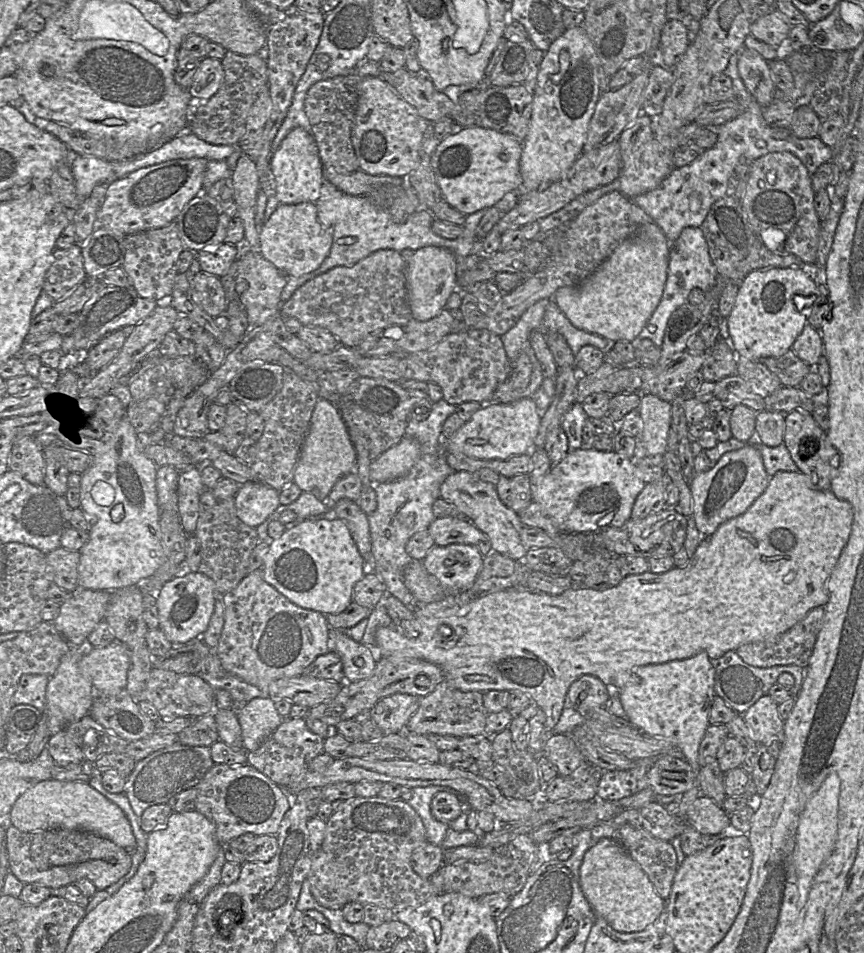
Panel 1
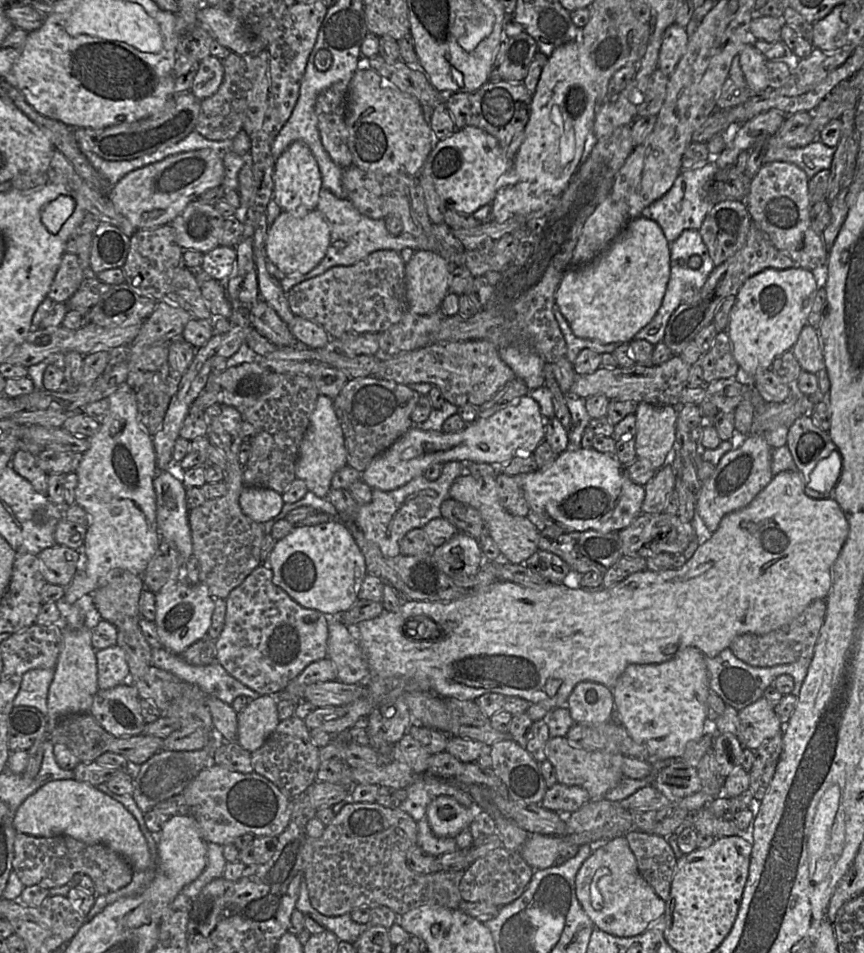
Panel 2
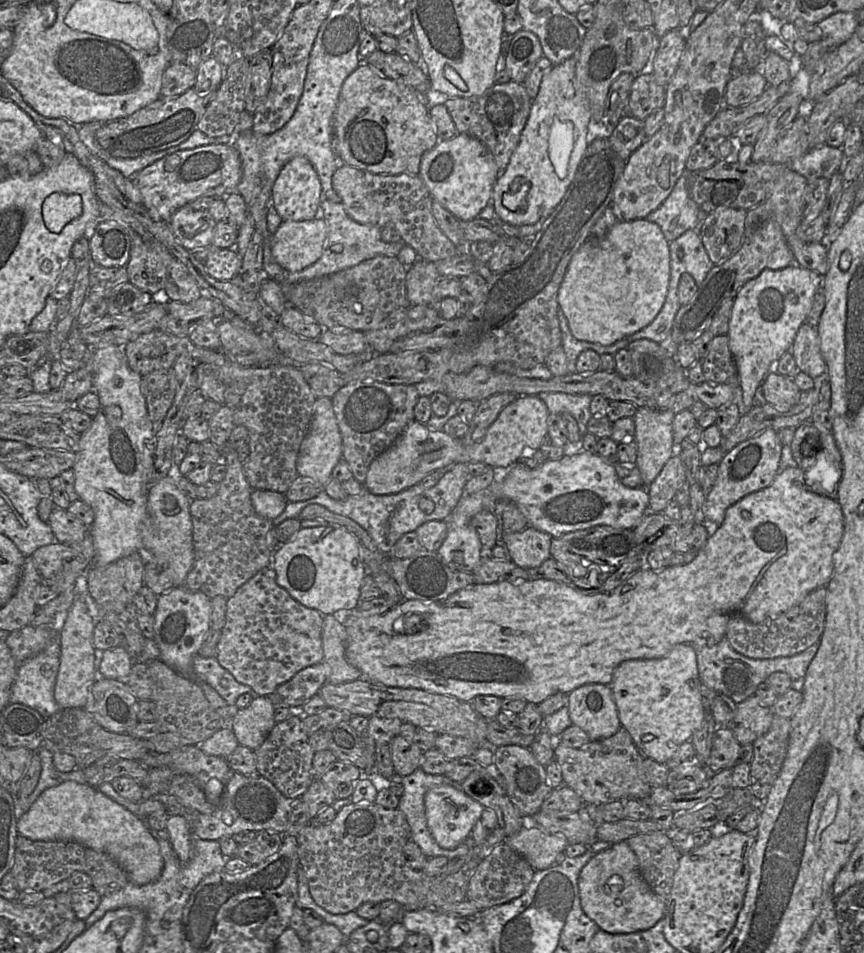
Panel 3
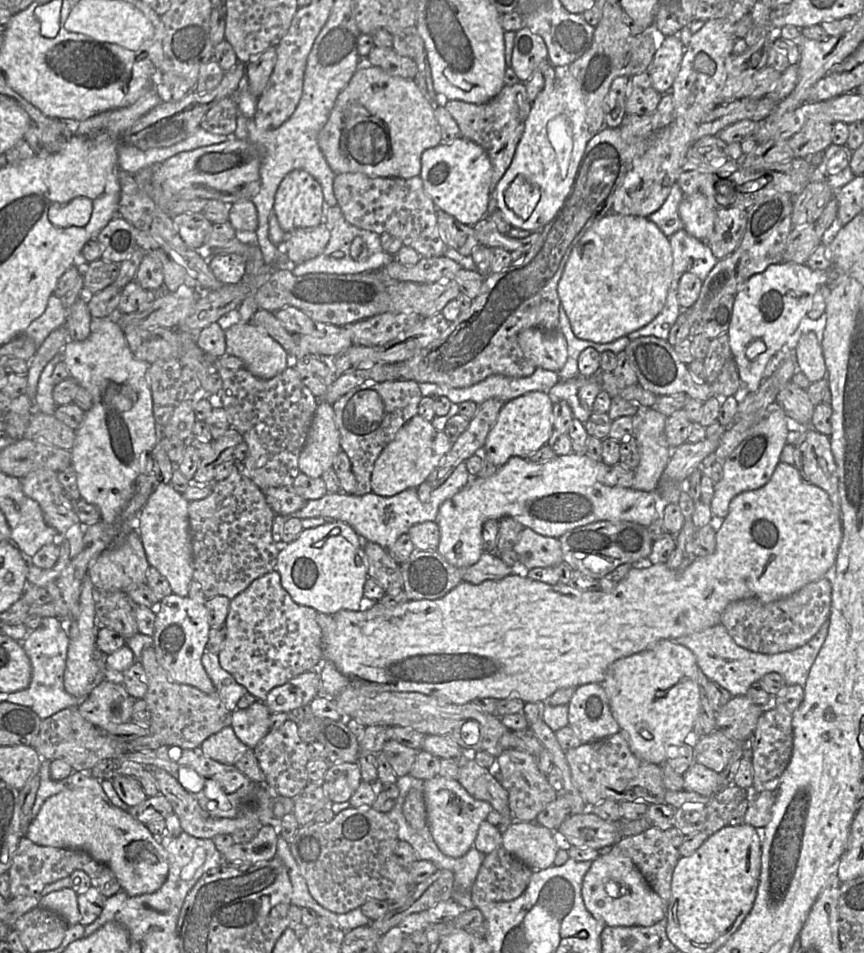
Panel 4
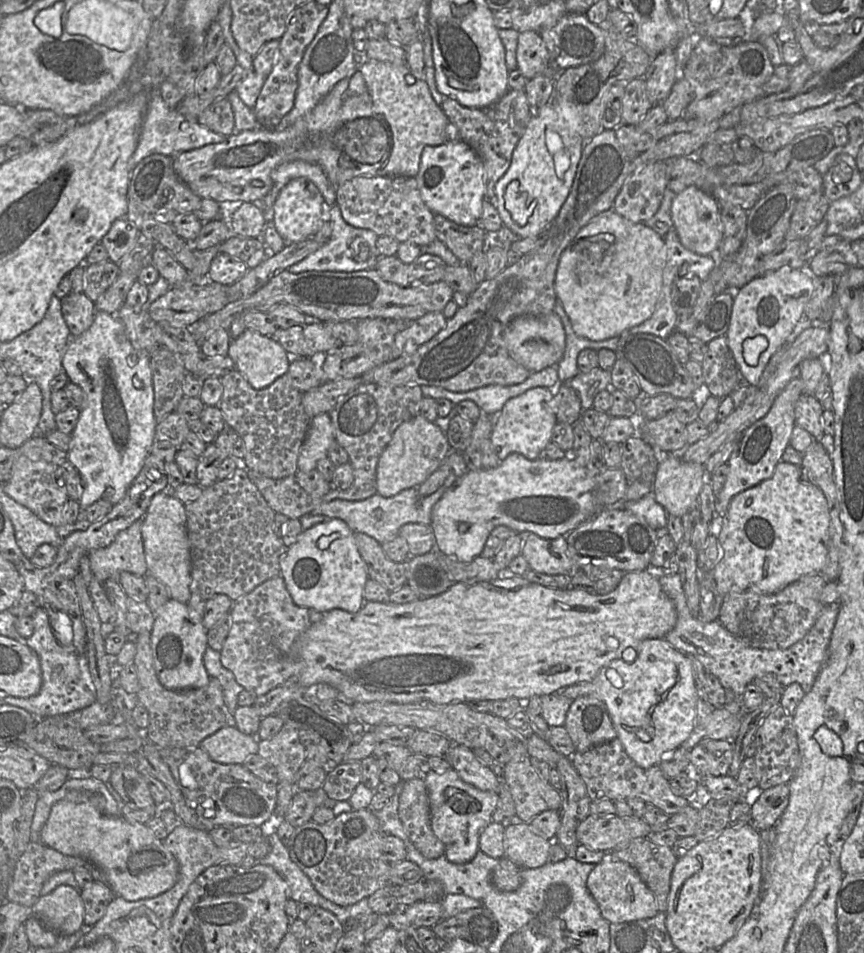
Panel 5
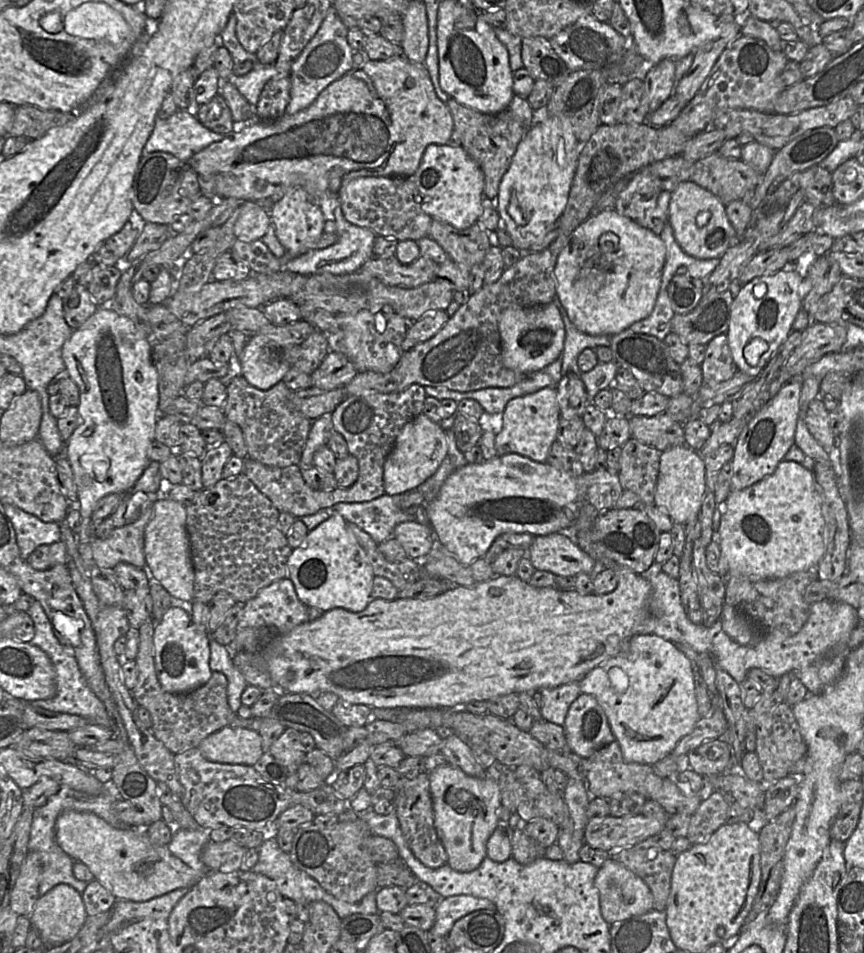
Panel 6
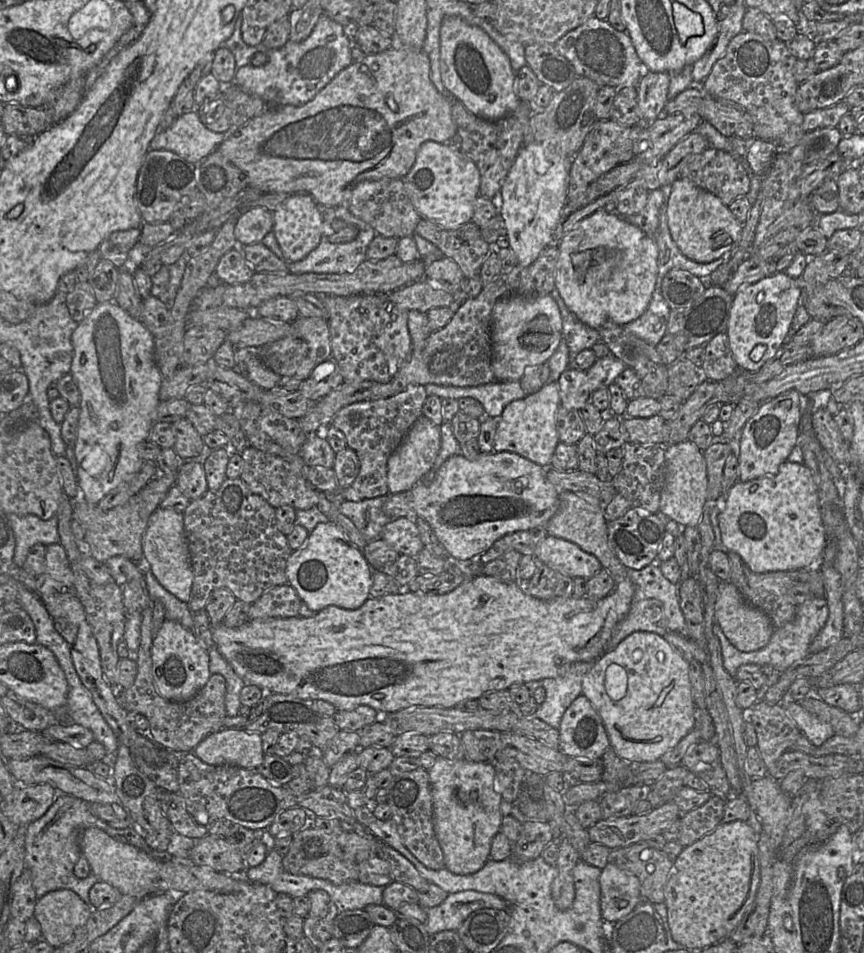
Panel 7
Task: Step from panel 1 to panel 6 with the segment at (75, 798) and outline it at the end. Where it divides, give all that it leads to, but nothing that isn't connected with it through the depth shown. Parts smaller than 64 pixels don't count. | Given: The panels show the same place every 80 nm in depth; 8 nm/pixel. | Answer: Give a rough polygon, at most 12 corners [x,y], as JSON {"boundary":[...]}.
{"boundary":[[91,812],[56,820],[58,845],[117,900],[191,889],[204,872]]}

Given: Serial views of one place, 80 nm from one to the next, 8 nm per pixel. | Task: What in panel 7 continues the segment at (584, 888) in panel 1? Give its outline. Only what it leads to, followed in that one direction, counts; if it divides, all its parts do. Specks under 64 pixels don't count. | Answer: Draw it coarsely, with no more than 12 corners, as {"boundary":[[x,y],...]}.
{"boundary":[[601,870],[601,916],[616,923],[643,899],[638,878]]}

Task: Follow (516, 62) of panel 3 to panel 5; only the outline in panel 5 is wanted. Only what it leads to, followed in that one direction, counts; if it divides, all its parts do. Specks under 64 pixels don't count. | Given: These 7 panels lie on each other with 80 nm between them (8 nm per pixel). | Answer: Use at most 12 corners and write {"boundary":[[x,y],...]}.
{"boundary":[[540,33],[519,34],[517,69],[528,80],[562,71]]}

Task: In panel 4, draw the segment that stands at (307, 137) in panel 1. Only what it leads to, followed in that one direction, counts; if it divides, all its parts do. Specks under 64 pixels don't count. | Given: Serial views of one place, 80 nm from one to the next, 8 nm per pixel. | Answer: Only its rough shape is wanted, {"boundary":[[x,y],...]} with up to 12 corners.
{"boundary":[[304,170],[281,181],[274,213],[285,233],[322,222],[320,183]]}

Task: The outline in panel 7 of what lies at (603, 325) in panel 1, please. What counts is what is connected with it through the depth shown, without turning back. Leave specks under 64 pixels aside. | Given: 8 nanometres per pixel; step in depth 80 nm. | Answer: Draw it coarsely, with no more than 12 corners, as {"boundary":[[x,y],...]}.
{"boundary":[[599,210],[558,244],[555,287],[584,324],[625,324],[657,279],[654,237]]}

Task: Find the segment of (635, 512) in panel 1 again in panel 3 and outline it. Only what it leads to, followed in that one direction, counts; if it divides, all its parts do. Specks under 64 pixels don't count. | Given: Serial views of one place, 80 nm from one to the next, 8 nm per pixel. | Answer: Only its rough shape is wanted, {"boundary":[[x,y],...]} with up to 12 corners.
{"boundary":[[672,456],[647,487],[649,512],[662,513],[686,481]]}

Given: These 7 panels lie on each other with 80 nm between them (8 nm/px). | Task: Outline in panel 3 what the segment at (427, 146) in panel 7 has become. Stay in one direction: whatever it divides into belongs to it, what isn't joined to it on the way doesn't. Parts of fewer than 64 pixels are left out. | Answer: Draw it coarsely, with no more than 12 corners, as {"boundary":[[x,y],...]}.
{"boundary":[[461,133],[439,140],[419,173],[458,220],[478,218],[499,168]]}

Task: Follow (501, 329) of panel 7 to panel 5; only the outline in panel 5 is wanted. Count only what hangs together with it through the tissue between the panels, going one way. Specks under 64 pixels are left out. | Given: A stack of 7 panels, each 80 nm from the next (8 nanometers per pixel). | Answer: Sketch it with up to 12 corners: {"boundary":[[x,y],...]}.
{"boundary":[[555,312],[523,315],[505,343],[531,372],[559,363],[566,335]]}

